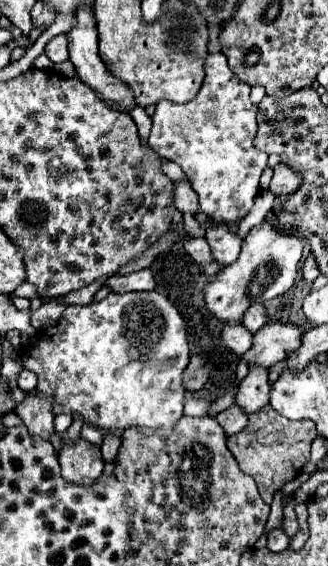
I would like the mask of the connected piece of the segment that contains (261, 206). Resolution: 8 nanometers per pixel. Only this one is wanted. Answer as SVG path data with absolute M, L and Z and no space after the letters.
M262 190L254 200L254 205L238 225L237 235L244 238L252 227L262 223L272 210L276 196L269 190Z

